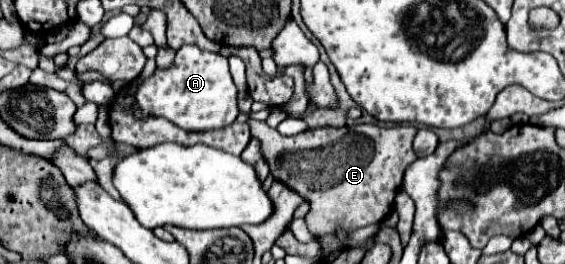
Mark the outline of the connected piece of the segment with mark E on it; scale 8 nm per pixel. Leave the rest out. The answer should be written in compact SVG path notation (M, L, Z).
M248 120L252 136L260 140L262 156L270 166L270 174L278 182L286 182L298 190L310 204L306 224L314 236L324 236L336 228L356 230L380 222L394 208L396 190L402 184L404 170L416 160L412 150L416 126L380 128L374 124L358 124L348 128L316 128L298 136L282 136L266 122Z

